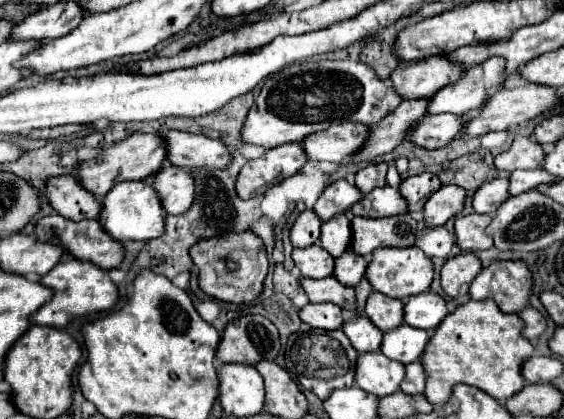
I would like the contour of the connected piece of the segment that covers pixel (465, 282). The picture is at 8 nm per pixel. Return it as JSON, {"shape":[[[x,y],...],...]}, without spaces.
{"shape":[[[460,253],[456,257],[450,257],[442,267],[440,279],[444,293],[452,299],[466,295],[472,279],[480,273],[480,269],[480,259],[474,253]]]}

